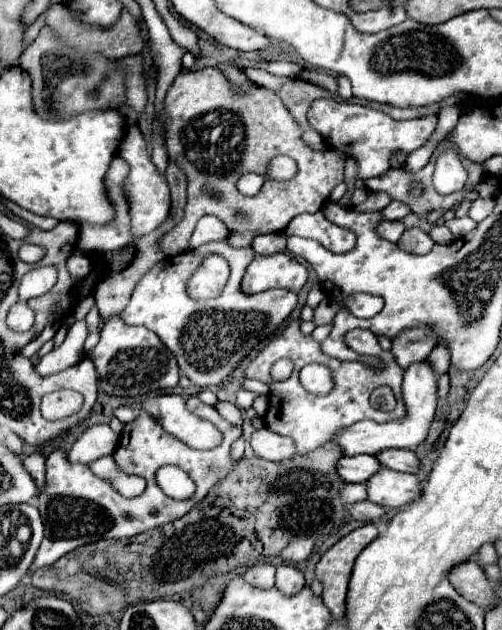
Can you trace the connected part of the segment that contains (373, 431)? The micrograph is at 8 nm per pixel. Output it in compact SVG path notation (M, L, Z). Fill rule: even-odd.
M428 360L414 362L406 372L404 372L404 382L402 382L402 396L406 402L406 418L396 420L396 422L386 422L386 424L374 424L374 422L356 422L348 428L340 428L336 432L334 442L342 448L344 456L356 456L356 454L378 454L380 450L386 448L408 448L412 450L420 442L424 442L430 422L434 418L436 410L436 400L438 400L438 374L434 372L432 364Z

